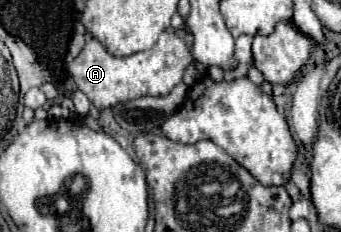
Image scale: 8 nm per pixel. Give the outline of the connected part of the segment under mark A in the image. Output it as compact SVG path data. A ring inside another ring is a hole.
M163 32L159 40L143 52L115 58L97 40L87 40L77 58L67 62L67 74L75 86L99 108L109 108L119 102L127 102L139 96L167 96L183 76L185 66L193 60L187 42L175 32Z

